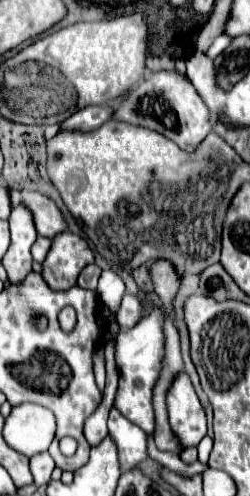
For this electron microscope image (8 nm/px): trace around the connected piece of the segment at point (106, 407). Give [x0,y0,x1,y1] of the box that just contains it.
[84,343,118,445]

